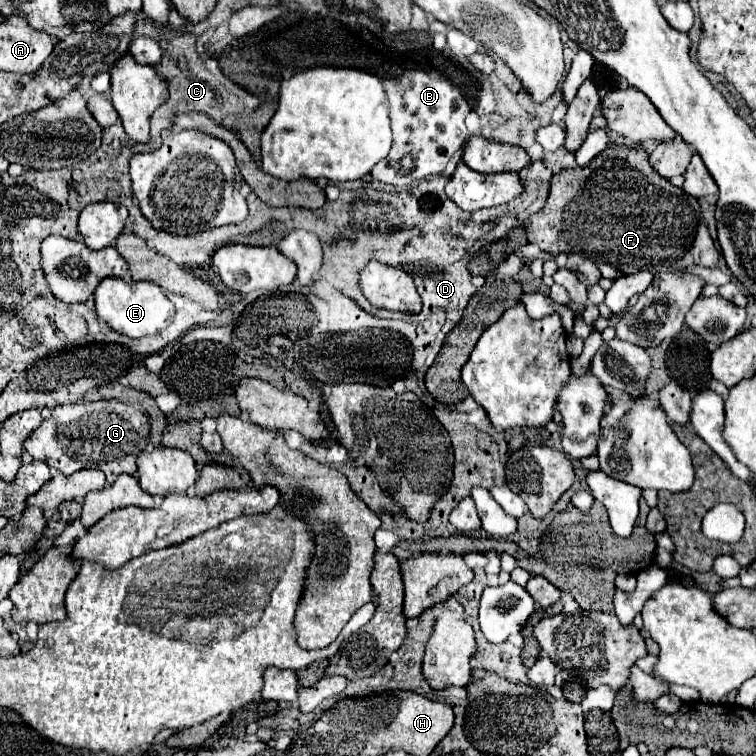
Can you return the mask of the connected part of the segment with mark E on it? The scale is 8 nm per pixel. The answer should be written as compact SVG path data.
M103 278L103 282L97 286L93 298L95 298L97 316L101 320L105 320L115 332L125 334L129 338L161 334L173 322L173 316L175 316L175 306L169 302L169 298L163 294L163 290L157 288L153 282Z

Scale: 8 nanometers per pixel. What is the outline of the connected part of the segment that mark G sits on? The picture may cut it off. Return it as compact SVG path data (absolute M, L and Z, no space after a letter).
M97 400L97 402L75 402L67 406L57 406L47 420L41 422L41 426L25 440L25 450L33 456L33 460L41 460L49 464L51 468L57 468L63 474L73 474L83 468L97 468L105 472L107 482L111 484L119 474L135 474L137 470L137 456L145 450L147 440L145 434L149 434L149 418L119 400Z

